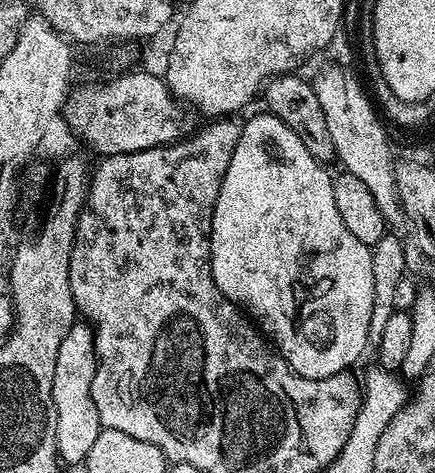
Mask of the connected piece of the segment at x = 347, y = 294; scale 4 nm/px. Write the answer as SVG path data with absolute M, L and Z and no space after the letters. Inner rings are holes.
M262 111L242 124L239 143L235 143L235 151L231 151L231 163L227 163L227 171L223 175L223 183L219 187L219 195L215 199L215 211L209 236L209 254L211 255L211 275L215 279L215 287L223 291L228 301L244 311L259 326L260 332L275 346L281 358L288 363L300 377L307 379L327 379L336 373L352 370L353 364L361 357L361 352L369 345L369 328L371 327L371 303L375 299L375 282L371 276L370 246L359 243L351 231L347 231L339 210L335 208L335 191L333 177L326 166L317 161L307 147L303 147L303 139L287 127L272 113Z

